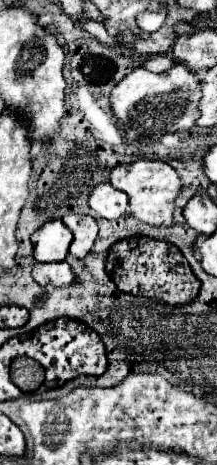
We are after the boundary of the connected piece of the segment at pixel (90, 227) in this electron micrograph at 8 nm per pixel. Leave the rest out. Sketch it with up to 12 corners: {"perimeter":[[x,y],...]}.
{"perimeter":[[68,214],[62,222],[72,230],[70,254],[84,258],[98,236],[88,214]]}

